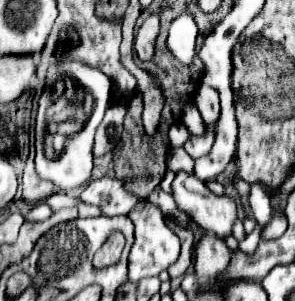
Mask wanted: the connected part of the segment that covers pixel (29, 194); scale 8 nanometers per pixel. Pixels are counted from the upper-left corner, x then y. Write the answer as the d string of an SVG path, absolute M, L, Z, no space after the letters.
M30 157L26 167L24 167L24 175L22 175L22 195L26 201L38 201L44 199L46 195L50 195L50 191L54 189L54 185L50 181L44 181L36 175L34 171L34 159Z

